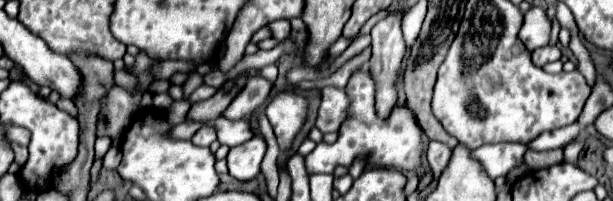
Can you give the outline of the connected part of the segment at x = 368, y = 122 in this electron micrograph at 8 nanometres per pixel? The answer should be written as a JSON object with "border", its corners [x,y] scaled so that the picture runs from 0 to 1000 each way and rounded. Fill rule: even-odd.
{"border":[[[594,328],[581,348],[564,428],[568,468],[568,587],[555,627],[551,697],[543,716],[524,706],[499,776],[499,836],[502,866],[509,856],[545,856],[548,826],[571,836],[577,796],[595,781],[597,816],[620,826],[620,836],[643,836],[653,856],[672,856],[682,866],[688,836],[688,776],[695,766],[695,697],[692,697],[692,637],[685,627],[679,557],[662,517],[646,517],[636,557],[636,577],[617,567],[613,537],[613,398],[604,368],[604,348]]]}

